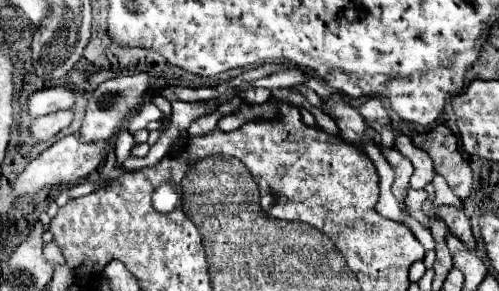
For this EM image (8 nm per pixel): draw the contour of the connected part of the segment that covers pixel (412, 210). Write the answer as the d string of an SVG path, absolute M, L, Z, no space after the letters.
M408 190L408 196L406 196L406 210L412 218L416 218L422 226L428 226L430 218L422 212L422 202L428 198L426 190Z

